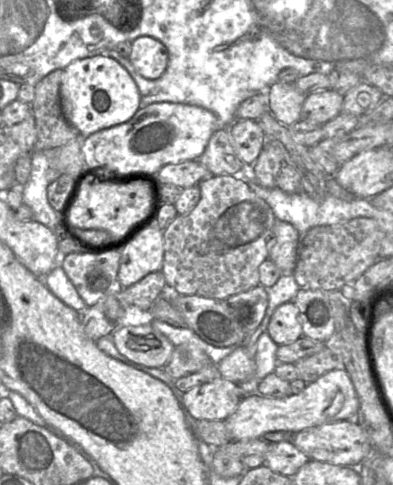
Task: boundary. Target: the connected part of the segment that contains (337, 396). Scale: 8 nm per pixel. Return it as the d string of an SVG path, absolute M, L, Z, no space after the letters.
M345 369L330 370L298 394L283 398L271 398L258 393L247 394L241 399L236 411L224 421L232 440L263 438L274 431L297 433L326 422L356 420L359 399L352 380Z

